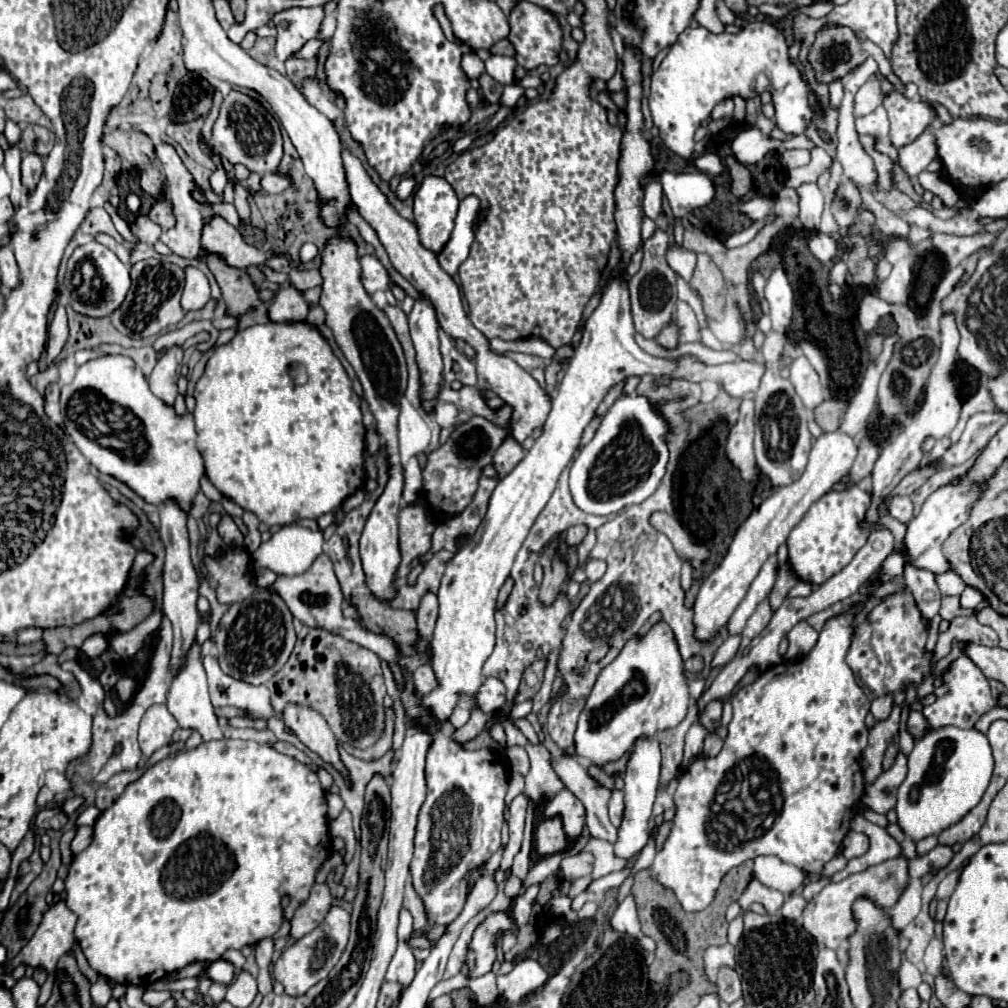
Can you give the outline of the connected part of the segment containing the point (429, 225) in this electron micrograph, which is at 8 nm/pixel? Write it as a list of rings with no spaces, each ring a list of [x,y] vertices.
[[[424,177],[414,193],[414,221],[426,249],[438,253],[448,241],[458,211],[454,189],[440,177]]]

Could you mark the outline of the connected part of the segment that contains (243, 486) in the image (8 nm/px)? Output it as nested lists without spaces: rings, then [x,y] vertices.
[[[266,323],[266,325],[254,325],[244,331],[238,331],[234,339],[228,345],[220,345],[214,355],[206,363],[206,371],[196,383],[194,389],[196,397],[196,409],[194,409],[194,421],[198,431],[198,451],[202,453],[206,475],[212,481],[212,485],[232,501],[236,501],[242,509],[250,509],[256,513],[256,517],[266,525],[290,525],[296,519],[316,519],[324,513],[330,513],[342,505],[346,497],[350,497],[356,489],[360,489],[364,481],[364,429],[362,429],[362,413],[360,413],[360,399],[352,391],[352,383],[338,361],[338,357],[332,353],[330,345],[324,341],[324,337],[318,333],[316,327],[310,323]]]

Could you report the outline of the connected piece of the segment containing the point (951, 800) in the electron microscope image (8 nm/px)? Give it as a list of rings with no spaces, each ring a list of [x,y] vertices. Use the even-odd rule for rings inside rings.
[[[940,727],[924,733],[908,755],[908,777],[898,789],[898,825],[914,841],[928,835],[940,835],[978,805],[993,769],[994,759],[988,739],[975,728]]]

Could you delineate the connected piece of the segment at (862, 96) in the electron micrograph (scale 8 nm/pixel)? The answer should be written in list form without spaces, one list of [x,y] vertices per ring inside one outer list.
[[[876,79],[866,81],[858,93],[856,93],[856,101],[854,101],[854,117],[864,117],[868,113],[872,113],[880,103],[882,103],[884,95],[880,93],[880,85]]]

